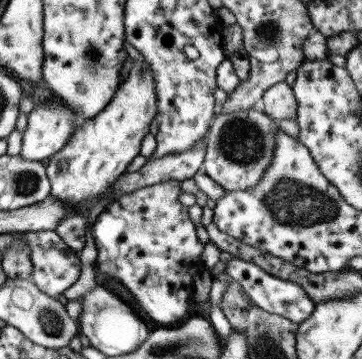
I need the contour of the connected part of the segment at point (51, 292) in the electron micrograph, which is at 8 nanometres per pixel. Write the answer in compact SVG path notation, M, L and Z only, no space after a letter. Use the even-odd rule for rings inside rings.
M37 230L37 232L24 232L22 236L28 240L28 249L33 267L31 281L39 290L53 298L59 298L69 286L73 286L81 272L79 253L71 250L56 230Z

